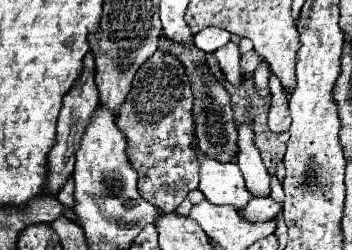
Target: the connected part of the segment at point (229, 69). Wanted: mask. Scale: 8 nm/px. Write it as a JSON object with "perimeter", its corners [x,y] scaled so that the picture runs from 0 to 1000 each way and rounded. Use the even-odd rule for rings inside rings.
{"perimeter":[[[642,172],[619,204],[608,204],[608,228],[619,236],[619,260],[642,308],[642,324],[665,332],[670,348],[688,340],[688,292],[682,292],[682,220],[676,220],[676,180],[670,172]]]}

